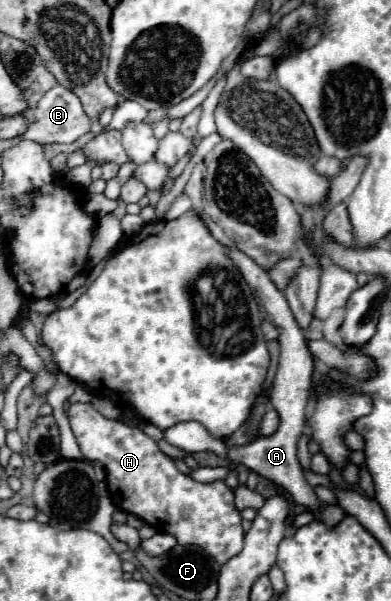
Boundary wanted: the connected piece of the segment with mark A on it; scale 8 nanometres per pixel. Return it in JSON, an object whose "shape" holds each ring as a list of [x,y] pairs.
{"shape":[[[227,248],[227,254],[231,258],[231,262],[241,270],[245,282],[249,284],[249,288],[253,290],[257,304],[261,308],[261,312],[265,314],[265,318],[277,326],[279,330],[279,344],[281,344],[281,358],[279,358],[279,370],[277,376],[273,380],[273,390],[271,390],[271,406],[277,410],[279,414],[279,428],[275,434],[271,436],[259,436],[253,442],[245,444],[245,446],[237,446],[229,452],[229,458],[233,462],[245,464],[247,468],[255,470],[259,476],[267,478],[269,482],[275,482],[277,486],[285,488],[295,504],[301,504],[307,508],[307,512],[311,512],[315,516],[315,520],[323,522],[325,526],[333,528],[337,526],[337,522],[341,522],[345,518],[345,512],[341,510],[341,506],[331,506],[325,504],[323,500],[319,500],[319,496],[315,494],[315,490],[307,484],[305,476],[303,476],[303,468],[297,460],[297,438],[303,432],[305,426],[305,410],[307,410],[307,402],[311,396],[311,372],[313,372],[313,354],[307,346],[307,340],[303,336],[303,330],[297,326],[293,312],[289,310],[289,304],[285,302],[285,296],[275,288],[273,280],[269,278],[269,274],[257,266],[247,254],[239,252],[237,248]]]}

